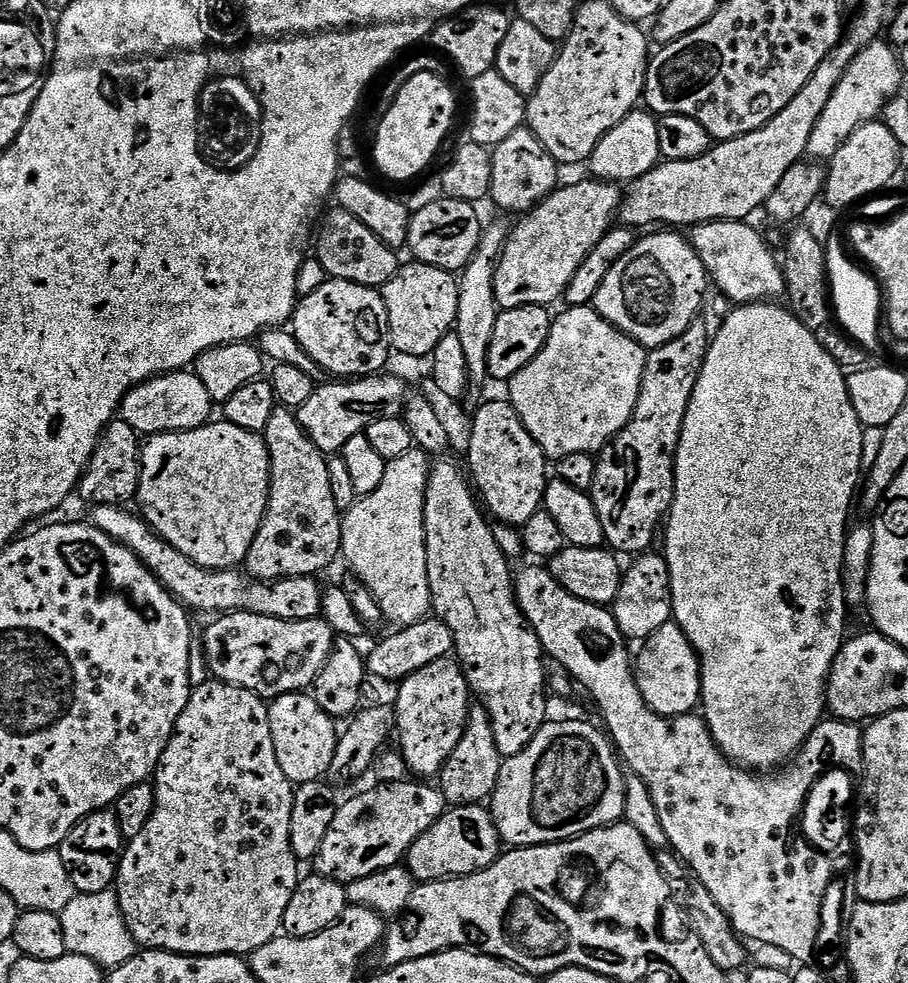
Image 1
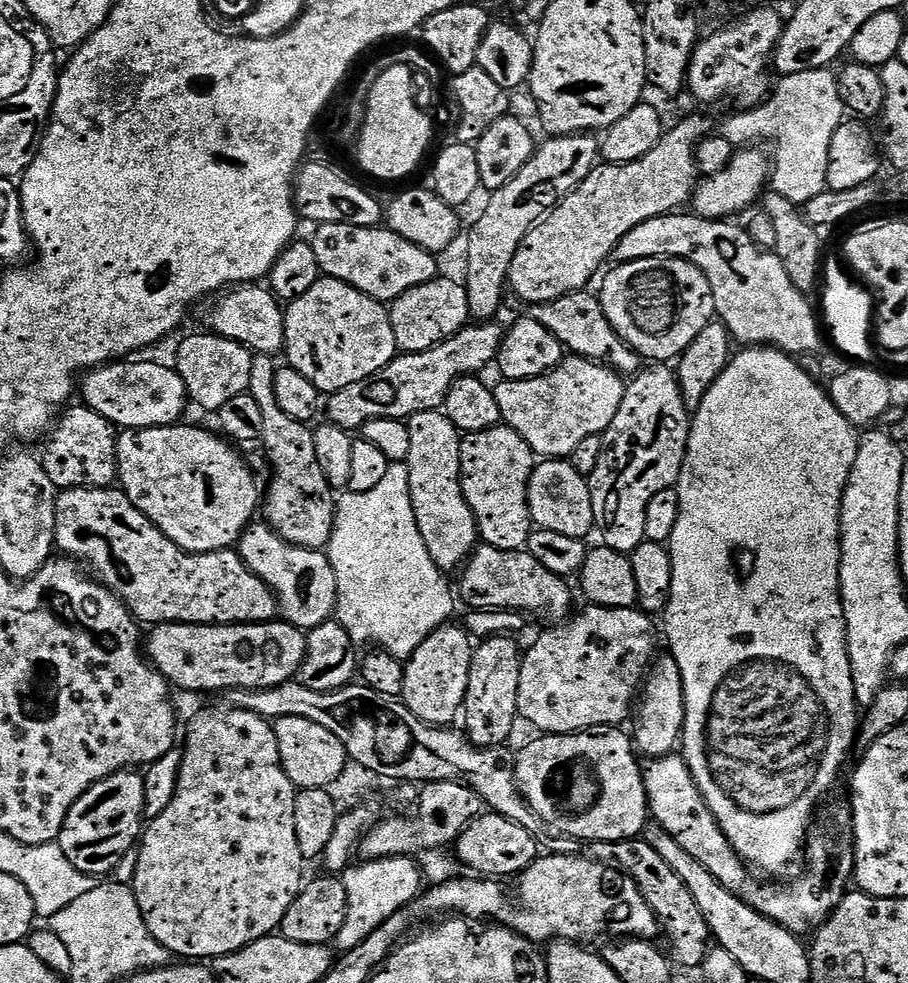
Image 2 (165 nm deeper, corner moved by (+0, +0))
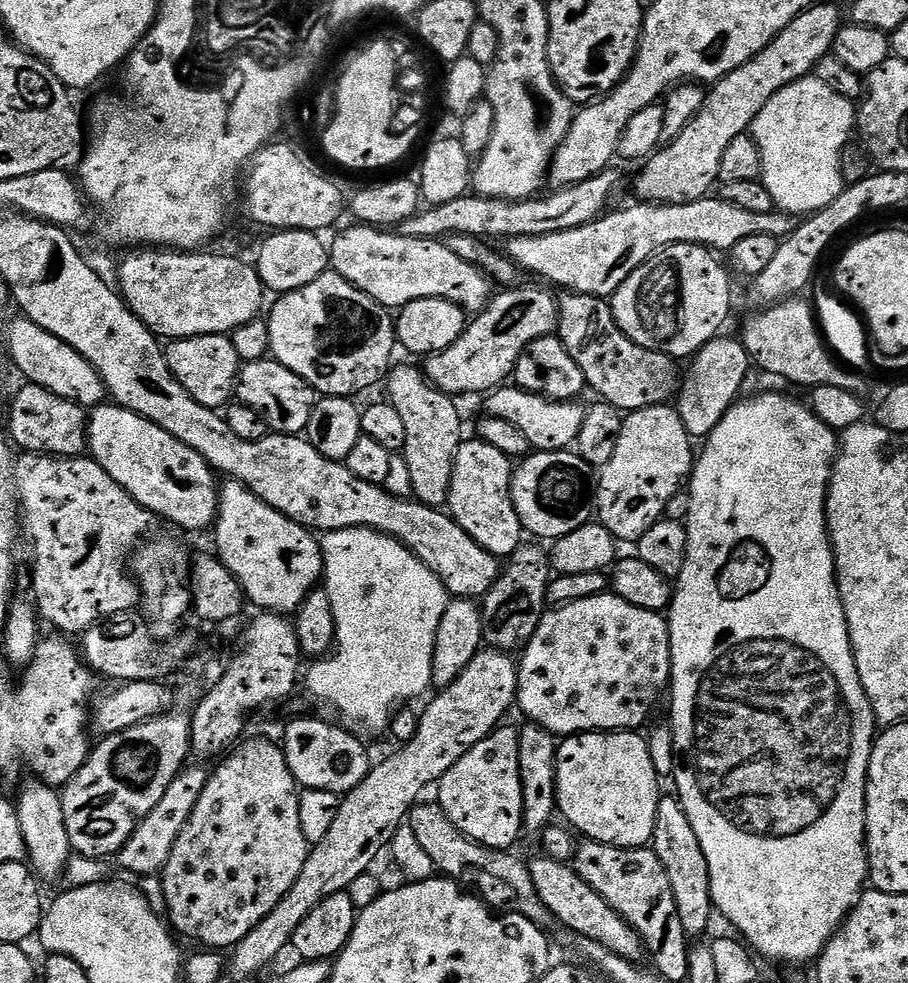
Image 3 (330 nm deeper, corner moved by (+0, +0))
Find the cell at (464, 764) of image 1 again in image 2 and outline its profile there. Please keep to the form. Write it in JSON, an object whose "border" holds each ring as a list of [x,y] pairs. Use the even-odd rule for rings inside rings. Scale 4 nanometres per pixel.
{"border":[[[508,634],[489,636],[475,645],[470,662],[470,682],[462,709],[463,731],[478,748],[499,748],[509,743],[518,725],[518,678],[522,648]]]}

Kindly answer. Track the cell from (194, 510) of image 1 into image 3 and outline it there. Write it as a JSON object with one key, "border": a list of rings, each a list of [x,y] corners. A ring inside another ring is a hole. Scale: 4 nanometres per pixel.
{"border":[[[105,402],[91,409],[88,417],[87,451],[91,459],[153,517],[160,519],[161,516],[188,532],[213,527],[218,507],[217,473],[198,450],[190,450],[186,442],[178,442],[178,438],[166,434],[162,426],[115,402]]]}

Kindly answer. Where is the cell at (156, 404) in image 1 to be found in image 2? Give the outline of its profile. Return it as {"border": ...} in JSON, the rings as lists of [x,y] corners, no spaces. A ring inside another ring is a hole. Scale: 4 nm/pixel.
{"border":[[[132,358],[127,362],[113,362],[105,364],[102,368],[91,369],[83,377],[82,392],[84,388],[83,403],[93,408],[102,418],[115,424],[117,429],[130,428],[171,428],[181,423],[184,407],[189,407],[188,391],[182,382],[182,378],[175,367],[164,364],[155,364],[152,360],[140,360],[144,358]]]}

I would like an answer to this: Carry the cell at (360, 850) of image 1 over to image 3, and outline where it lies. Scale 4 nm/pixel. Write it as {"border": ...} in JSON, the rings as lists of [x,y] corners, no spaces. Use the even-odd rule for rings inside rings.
{"border":[[[501,726],[486,739],[478,742],[462,757],[448,773],[438,781],[440,800],[438,807],[448,816],[453,826],[475,844],[487,848],[515,849],[516,839],[522,836],[524,807],[522,806],[522,782],[518,766],[518,742],[520,733],[514,727]]]}

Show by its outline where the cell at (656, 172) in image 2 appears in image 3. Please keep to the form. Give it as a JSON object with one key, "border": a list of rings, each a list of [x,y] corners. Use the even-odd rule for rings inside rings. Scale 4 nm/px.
{"border":[[[817,2],[812,8],[807,8],[802,14],[798,14],[798,18],[794,18],[794,22],[790,22],[790,26],[786,26],[786,30],[776,35],[757,56],[750,58],[750,62],[738,66],[738,70],[726,74],[711,85],[704,97],[702,110],[698,110],[698,114],[682,130],[682,134],[678,134],[678,138],[667,141],[663,147],[643,161],[641,168],[644,169],[636,176],[636,192],[640,195],[637,197],[641,201],[658,204],[689,204],[695,200],[705,199],[711,193],[708,191],[712,187],[712,191],[717,187],[722,154],[726,154],[726,146],[730,146],[734,138],[745,135],[751,129],[754,118],[762,114],[762,106],[766,106],[766,102],[770,102],[770,98],[774,98],[778,90],[790,86],[796,80],[801,80],[803,76],[815,73],[816,63],[823,56],[831,53],[832,43],[841,27],[839,10],[832,4]]]}

